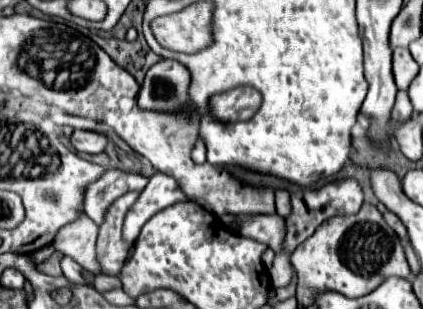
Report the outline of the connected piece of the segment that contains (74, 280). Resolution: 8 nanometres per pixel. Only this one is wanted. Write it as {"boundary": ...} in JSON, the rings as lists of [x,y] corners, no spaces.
{"boundary":[[[68,256],[62,258],[62,272],[64,272],[64,276],[68,278],[70,284],[82,284],[82,286],[88,284],[88,280],[82,276],[82,266],[76,264],[76,262],[74,262],[72,258],[68,258]]]}

